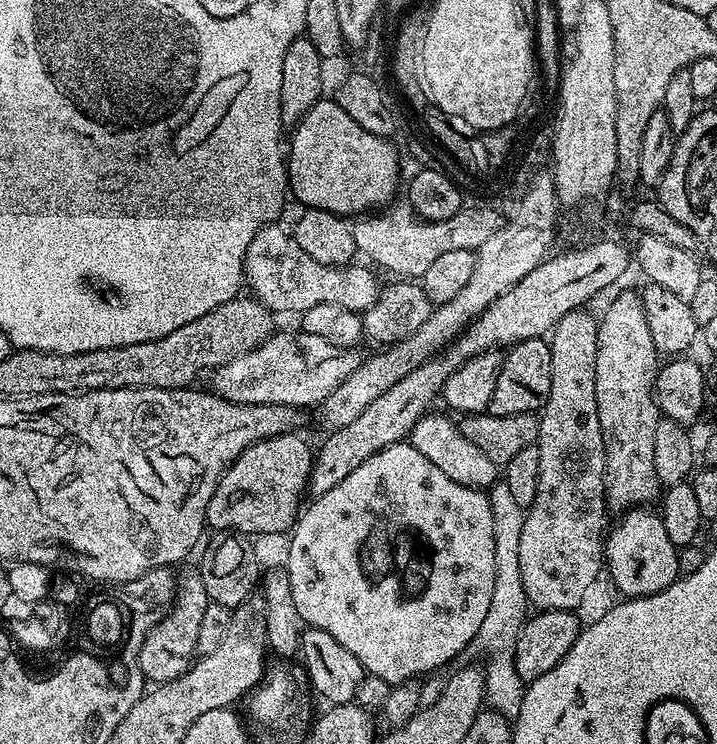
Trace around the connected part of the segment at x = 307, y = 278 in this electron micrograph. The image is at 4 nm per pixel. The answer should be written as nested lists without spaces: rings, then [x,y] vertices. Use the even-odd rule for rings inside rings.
[[[280,226],[260,228],[258,234],[254,234],[250,246],[246,246],[246,258],[244,259],[244,284],[247,291],[259,304],[266,306],[269,312],[302,314],[310,310],[310,306],[322,306],[322,302],[334,302],[334,306],[343,306],[345,310],[363,314],[380,297],[382,284],[381,281],[376,281],[375,274],[377,273],[371,267],[363,268],[359,262],[345,264],[343,268],[322,266],[322,262],[314,262],[314,258],[310,258],[310,254],[306,254],[302,246],[298,246],[291,231],[284,229],[283,232],[282,229],[276,227]]]

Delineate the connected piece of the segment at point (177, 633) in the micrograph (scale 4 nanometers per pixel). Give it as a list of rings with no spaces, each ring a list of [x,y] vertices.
[[[199,571],[180,572],[176,599],[172,607],[162,619],[144,635],[138,655],[140,655],[139,671],[144,673],[145,681],[153,685],[165,684],[182,674],[186,674],[197,659],[198,634],[202,630],[202,618],[206,614],[206,606],[210,603],[206,594],[206,586],[202,586]]]

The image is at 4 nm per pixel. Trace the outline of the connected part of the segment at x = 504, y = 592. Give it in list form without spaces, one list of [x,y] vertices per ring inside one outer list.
[[[503,482],[493,484],[487,497],[490,514],[494,514],[494,594],[490,597],[490,610],[486,610],[486,618],[478,630],[474,648],[488,659],[483,661],[482,667],[485,674],[484,694],[491,711],[500,712],[507,720],[515,721],[516,715],[522,710],[526,687],[526,682],[518,678],[518,670],[514,666],[516,639],[530,608],[528,595],[522,586],[522,568],[518,566],[518,545],[522,539],[526,509],[518,506],[518,502],[510,495],[510,486]]]

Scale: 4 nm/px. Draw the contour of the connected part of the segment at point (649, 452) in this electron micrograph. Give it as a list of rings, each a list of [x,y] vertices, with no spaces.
[[[639,291],[620,292],[605,306],[604,313],[598,316],[596,341],[598,354],[594,366],[594,394],[598,398],[598,422],[604,435],[604,499],[611,511],[613,508],[616,514],[620,514],[629,508],[651,505],[651,500],[655,501],[662,492],[658,474],[654,474],[654,430],[658,430],[658,422],[662,419],[654,395],[658,353],[654,338],[650,338],[650,326],[646,326]]]

